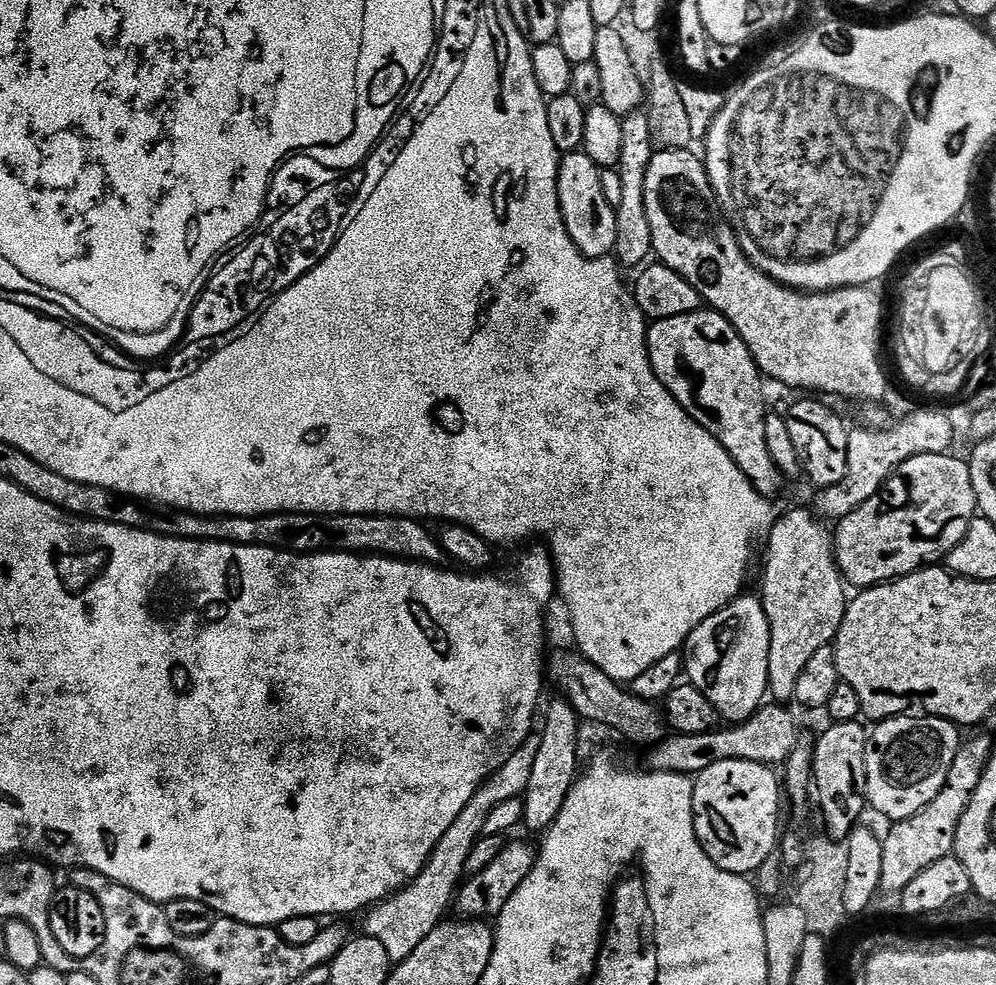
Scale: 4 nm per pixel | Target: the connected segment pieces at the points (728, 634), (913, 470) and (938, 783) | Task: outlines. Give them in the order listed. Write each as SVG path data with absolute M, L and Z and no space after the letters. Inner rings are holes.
M741 594L722 610L706 618L688 635L686 641L686 680L716 708L717 717L729 725L749 720L765 703L768 692L768 651L770 626L759 595Z
M918 454L917 457L911 457L908 461L902 462L901 465L893 469L892 474L884 482L877 493L874 494L866 502L862 502L849 516L840 520L834 528L834 560L838 565L838 571L849 585L853 584L853 589L863 590L872 588L876 584L887 584L889 580L897 580L903 576L908 576L912 572L918 571L920 568L936 566L941 563L942 558L947 557L950 550L954 550L954 546L958 546L958 542L962 542L962 538L966 538L966 534L970 530L973 520L978 516L978 505L976 502L976 491L974 490L974 482L972 481L972 465L967 459L959 460L955 454Z
M905 714L894 716L891 720L882 720L871 729L868 745L866 746L866 800L884 816L889 816L889 821L905 820L918 810L922 810L942 790L946 782L946 774L950 772L950 762L954 762L954 754L962 743L961 729L949 720L937 716L923 714Z

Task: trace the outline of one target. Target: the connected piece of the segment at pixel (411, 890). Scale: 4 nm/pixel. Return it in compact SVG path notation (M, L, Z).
M536 734L524 740L522 746L514 750L514 754L510 754L508 761L480 785L474 798L470 798L470 802L462 806L462 814L458 814L458 818L454 818L450 825L450 830L442 834L438 846L434 846L419 874L399 892L389 896L387 900L380 901L363 917L363 935L382 942L393 965L410 958L410 954L418 950L422 938L426 938L426 934L430 934L430 930L434 930L445 919L444 911L453 907L454 897L466 874L468 855L484 831L484 823L486 818L490 818L490 810L494 810L494 806L499 806L501 802L523 797L533 771L539 742L540 737Z

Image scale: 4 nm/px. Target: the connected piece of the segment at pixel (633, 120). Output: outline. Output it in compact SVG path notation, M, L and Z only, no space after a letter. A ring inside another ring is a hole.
M637 110L628 113L622 120L622 154L618 165L618 173L620 172L620 204L615 205L616 210L616 246L614 256L617 261L625 269L632 268L635 264L643 265L645 261L653 255L652 235L650 234L650 222L646 218L646 202L644 201L644 183L646 182L646 170L652 161L652 153L654 151L654 141L650 134L650 126L648 125L647 111Z

